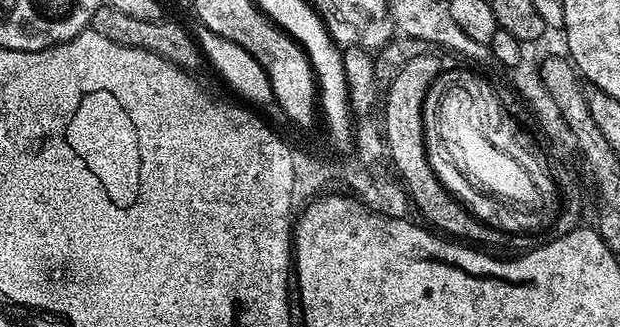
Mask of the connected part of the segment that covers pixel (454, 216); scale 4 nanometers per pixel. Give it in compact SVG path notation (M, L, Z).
M428 51L417 55L417 59L409 59L409 63L397 74L397 79L386 86L384 99L385 103L385 133L386 156L391 159L391 165L399 172L398 180L405 186L405 192L410 198L410 204L413 206L414 212L419 212L424 217L422 220L426 222L432 230L438 231L440 234L446 235L451 239L462 239L467 243L478 243L483 247L491 247L487 245L504 245L505 248L515 251L526 251L534 249L537 241L531 235L515 235L511 236L503 232L502 229L494 229L493 226L480 221L454 193L447 190L441 183L441 179L433 171L433 167L427 158L427 148L423 142L423 113L425 95L429 91L429 87L439 77L441 72L441 64L433 55L434 52Z

